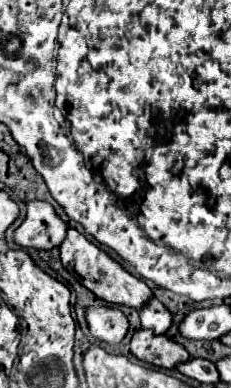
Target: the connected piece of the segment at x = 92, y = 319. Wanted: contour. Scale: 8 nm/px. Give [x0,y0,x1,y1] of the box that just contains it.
[86,306,130,344]

